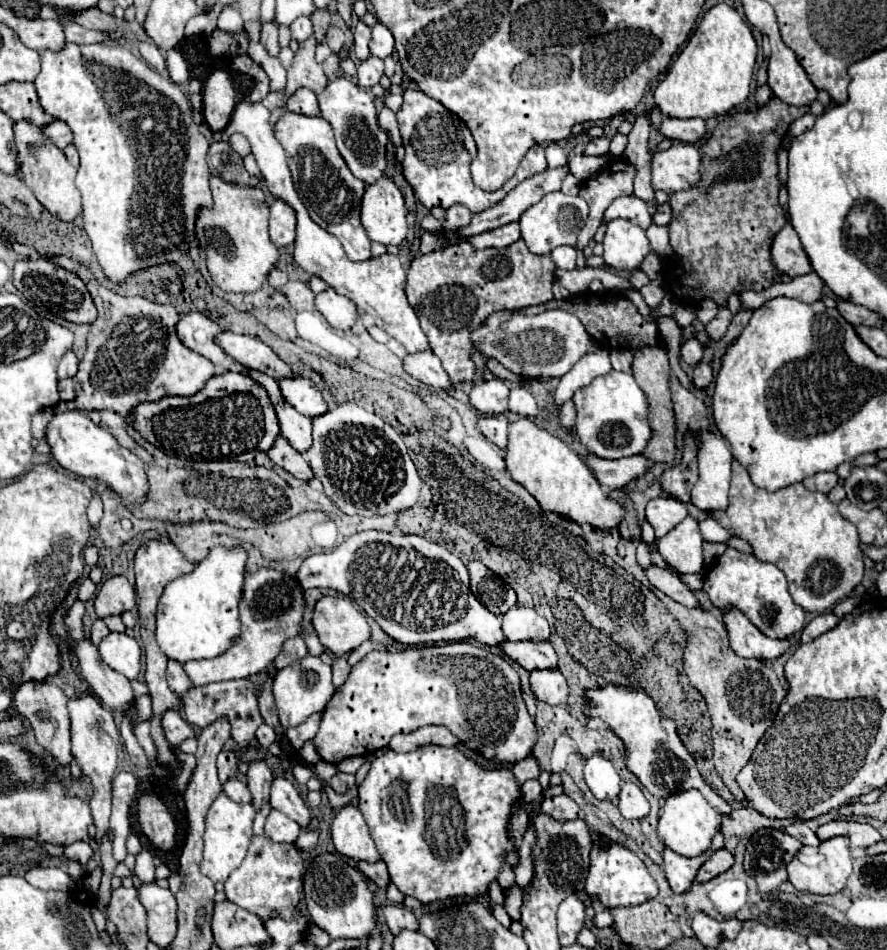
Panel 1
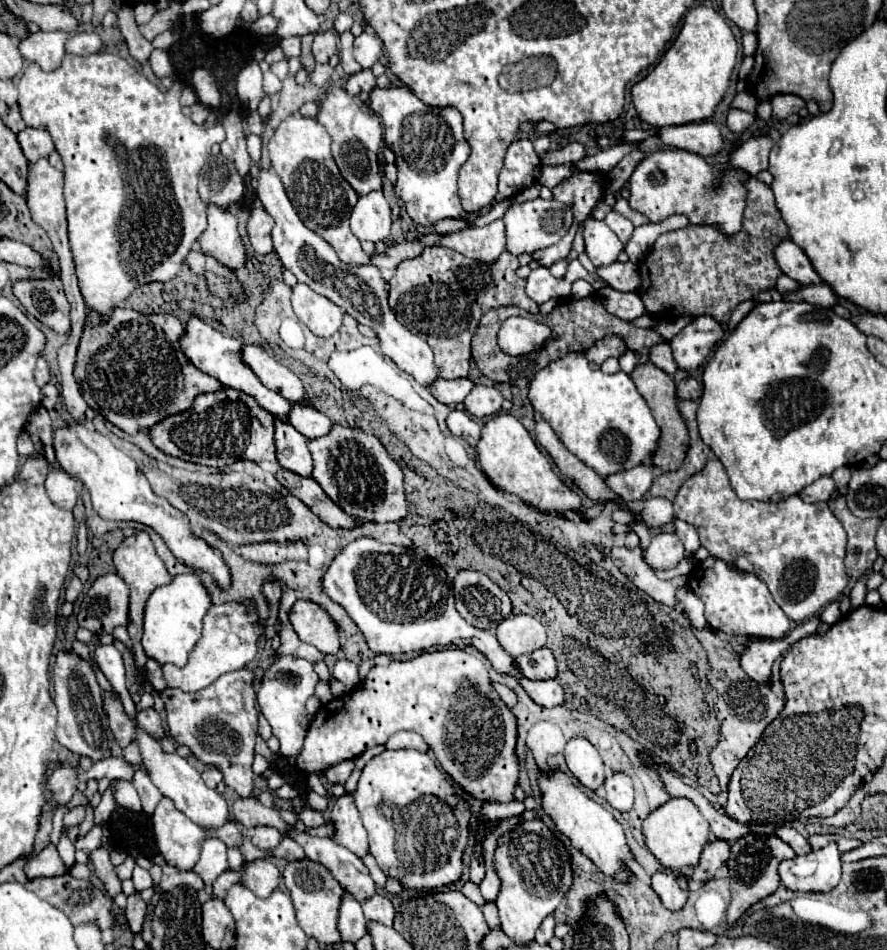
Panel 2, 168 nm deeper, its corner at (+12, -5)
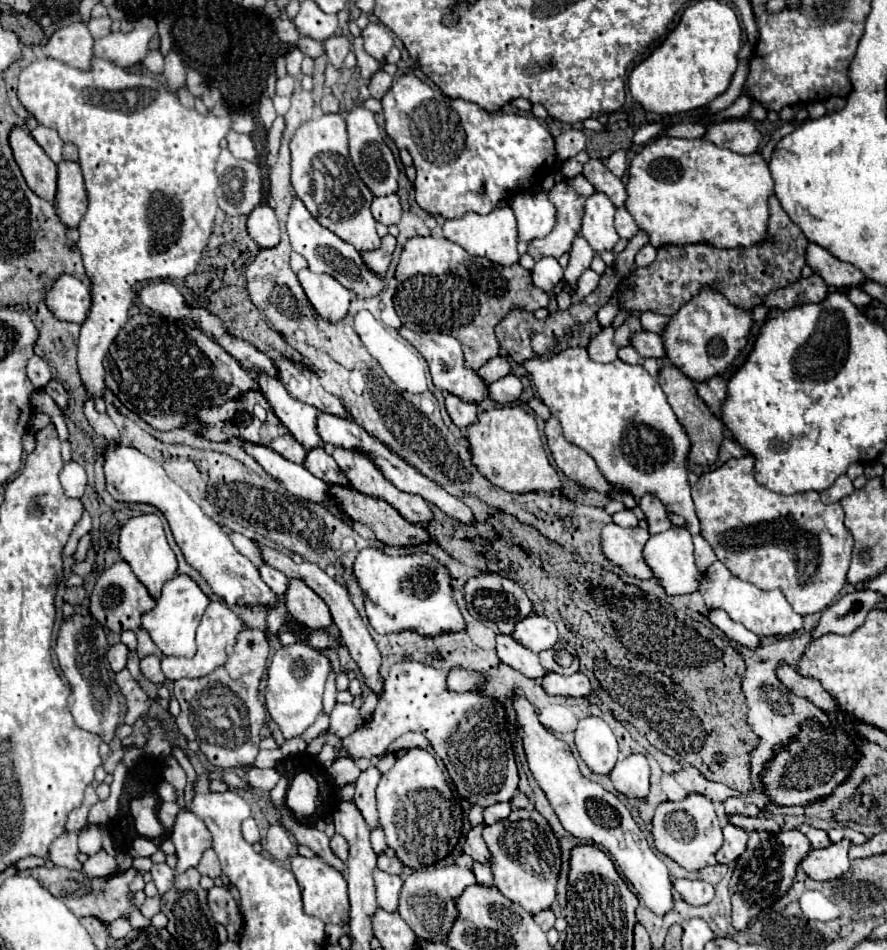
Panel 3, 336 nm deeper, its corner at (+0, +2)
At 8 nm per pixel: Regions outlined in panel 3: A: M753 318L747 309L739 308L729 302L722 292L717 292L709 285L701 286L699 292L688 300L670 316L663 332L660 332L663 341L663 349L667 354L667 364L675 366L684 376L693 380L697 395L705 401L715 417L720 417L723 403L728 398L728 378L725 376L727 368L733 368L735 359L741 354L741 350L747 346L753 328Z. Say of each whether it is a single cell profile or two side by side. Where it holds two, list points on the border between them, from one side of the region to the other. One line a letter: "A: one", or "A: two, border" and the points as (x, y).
A: two, border (724, 375), (713, 375), (708, 379), (695, 383)

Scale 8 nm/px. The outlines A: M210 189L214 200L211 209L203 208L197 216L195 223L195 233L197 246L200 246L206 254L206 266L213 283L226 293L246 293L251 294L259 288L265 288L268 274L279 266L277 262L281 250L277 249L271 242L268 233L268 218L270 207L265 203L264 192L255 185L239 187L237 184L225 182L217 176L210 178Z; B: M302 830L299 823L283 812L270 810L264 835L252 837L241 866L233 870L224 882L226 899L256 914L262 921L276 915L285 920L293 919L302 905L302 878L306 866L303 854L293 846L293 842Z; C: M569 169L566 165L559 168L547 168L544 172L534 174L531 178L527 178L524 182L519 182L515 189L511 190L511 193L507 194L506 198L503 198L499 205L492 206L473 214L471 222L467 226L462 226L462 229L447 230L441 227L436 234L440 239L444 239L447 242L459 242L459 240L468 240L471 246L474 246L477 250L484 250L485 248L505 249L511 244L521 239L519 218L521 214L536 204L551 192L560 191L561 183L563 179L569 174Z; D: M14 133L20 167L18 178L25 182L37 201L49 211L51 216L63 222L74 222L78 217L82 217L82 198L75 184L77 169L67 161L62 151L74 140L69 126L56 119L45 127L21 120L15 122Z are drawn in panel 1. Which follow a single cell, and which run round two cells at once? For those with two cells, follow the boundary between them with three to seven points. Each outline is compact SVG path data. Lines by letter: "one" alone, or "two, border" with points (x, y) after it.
A: one
B: two, border (263, 835), (279, 843), (292, 844)
C: two, border (518, 221), (509, 221), (492, 229), (471, 235), (467, 239)
D: two, border (43, 127), (42, 131), (61, 150)

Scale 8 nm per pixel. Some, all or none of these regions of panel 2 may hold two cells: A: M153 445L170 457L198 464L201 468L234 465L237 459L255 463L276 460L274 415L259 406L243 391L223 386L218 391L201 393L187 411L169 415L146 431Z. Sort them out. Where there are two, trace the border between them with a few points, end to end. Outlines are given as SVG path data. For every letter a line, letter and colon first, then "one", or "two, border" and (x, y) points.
A: one

